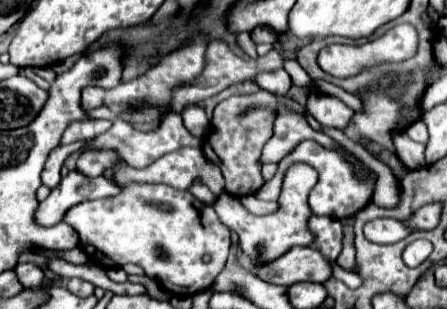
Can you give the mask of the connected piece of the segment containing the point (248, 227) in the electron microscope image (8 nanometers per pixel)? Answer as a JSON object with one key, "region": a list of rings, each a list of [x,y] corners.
{"region":[[[295,165],[287,171],[283,179],[281,197],[279,197],[281,209],[277,213],[253,215],[241,205],[241,201],[237,201],[237,197],[233,197],[229,193],[219,195],[219,199],[213,207],[219,215],[219,219],[223,221],[223,225],[237,231],[241,251],[257,267],[257,265],[265,265],[269,261],[275,261],[277,257],[285,255],[295,245],[309,247],[315,243],[315,235],[309,231],[309,225],[307,225],[307,221],[311,217],[311,209],[307,205],[307,195],[315,183],[317,183],[317,171],[313,171],[309,165]]]}

